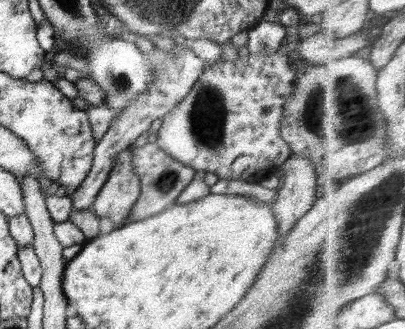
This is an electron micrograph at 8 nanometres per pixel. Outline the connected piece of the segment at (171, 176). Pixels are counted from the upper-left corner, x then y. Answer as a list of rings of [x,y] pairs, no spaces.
[[[148,142],[140,148],[131,147],[130,150],[132,153],[131,164],[141,182],[141,193],[132,206],[128,218],[123,222],[124,225],[150,218],[172,206],[182,190],[190,184],[197,171],[166,154],[156,143]]]

